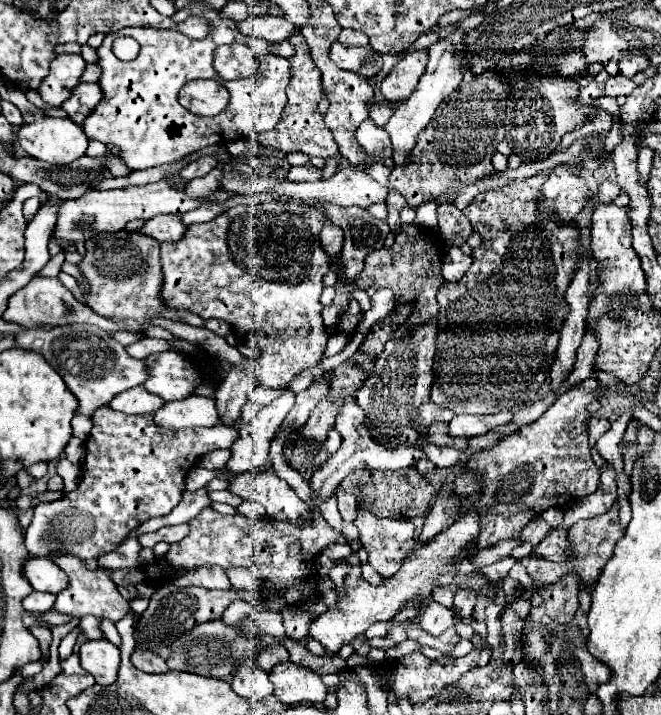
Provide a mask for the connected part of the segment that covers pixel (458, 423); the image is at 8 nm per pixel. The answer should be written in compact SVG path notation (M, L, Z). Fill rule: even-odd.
M498 412L492 416L468 416L468 414L454 416L448 422L448 436L452 436L452 438L482 436L502 424L508 424L510 420L512 420L510 412Z

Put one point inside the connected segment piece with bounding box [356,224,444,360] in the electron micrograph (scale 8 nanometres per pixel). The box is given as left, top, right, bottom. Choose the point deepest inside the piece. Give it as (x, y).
(412, 268)

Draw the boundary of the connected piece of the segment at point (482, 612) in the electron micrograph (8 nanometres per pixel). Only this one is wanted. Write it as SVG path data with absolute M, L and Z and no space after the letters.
M500 582L496 584L496 598L478 596L476 608L472 612L472 620L474 622L484 622L486 628L488 628L488 634L486 634L486 646L482 644L482 638L478 634L474 634L472 644L474 644L476 650L482 650L482 648L494 650L494 648L500 646L500 642L502 642L502 620L500 620L500 614L502 614L504 604L506 604L506 600L504 600L504 592L502 592Z

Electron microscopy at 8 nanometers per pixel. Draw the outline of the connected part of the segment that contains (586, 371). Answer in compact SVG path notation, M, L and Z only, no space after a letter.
M588 330L584 334L584 340L578 348L578 356L576 356L576 364L574 364L574 372L570 372L570 380L566 380L566 388L562 388L564 392L572 386L572 384L578 384L582 380L586 380L590 376L590 372L594 370L594 360L596 360L596 352L598 352L598 336Z

